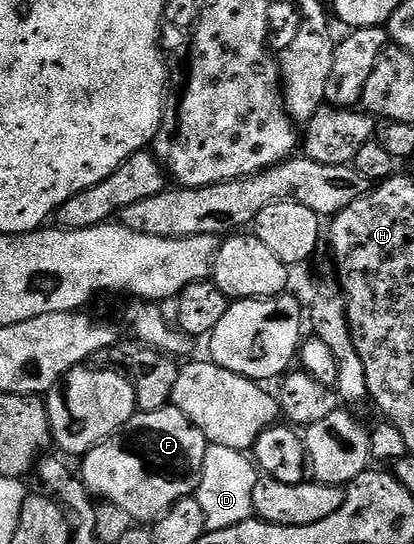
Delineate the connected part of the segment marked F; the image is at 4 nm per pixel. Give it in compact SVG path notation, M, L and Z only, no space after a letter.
M177 407L143 411L133 415L117 435L81 456L80 478L95 500L120 505L135 524L150 525L176 501L197 492L207 446L200 429Z

